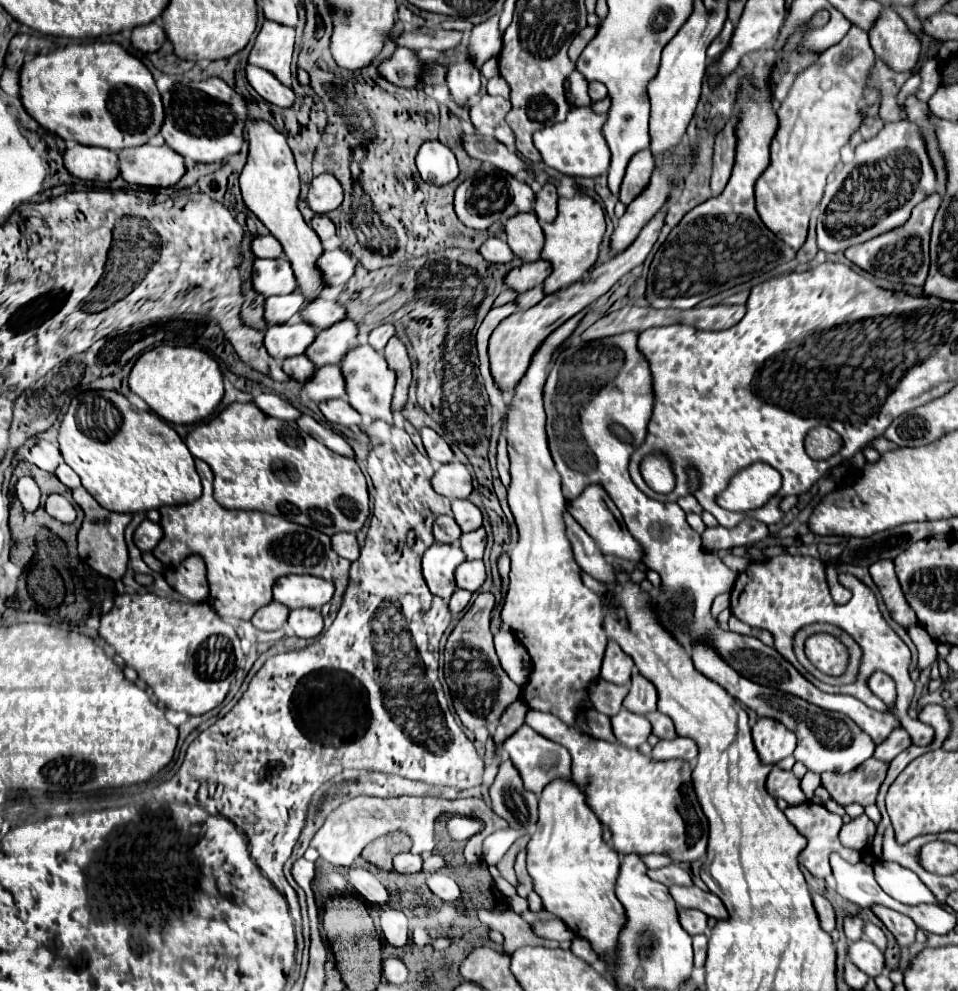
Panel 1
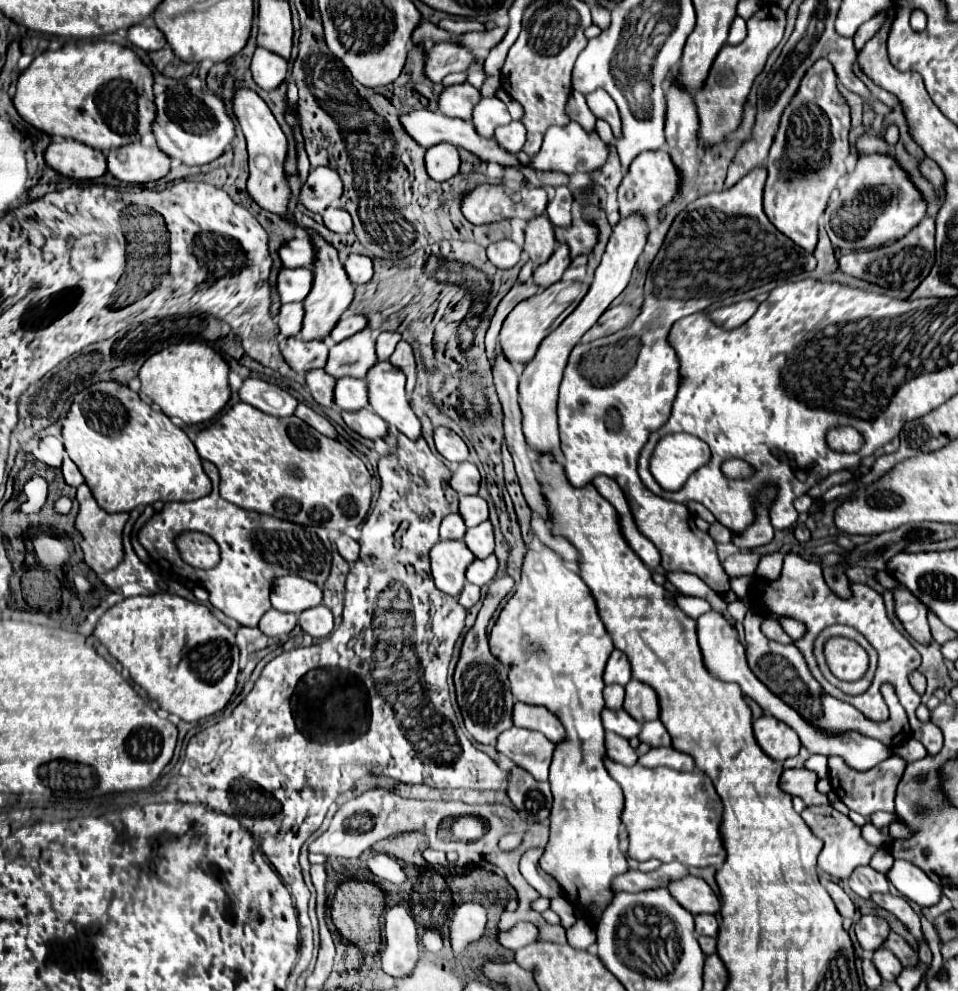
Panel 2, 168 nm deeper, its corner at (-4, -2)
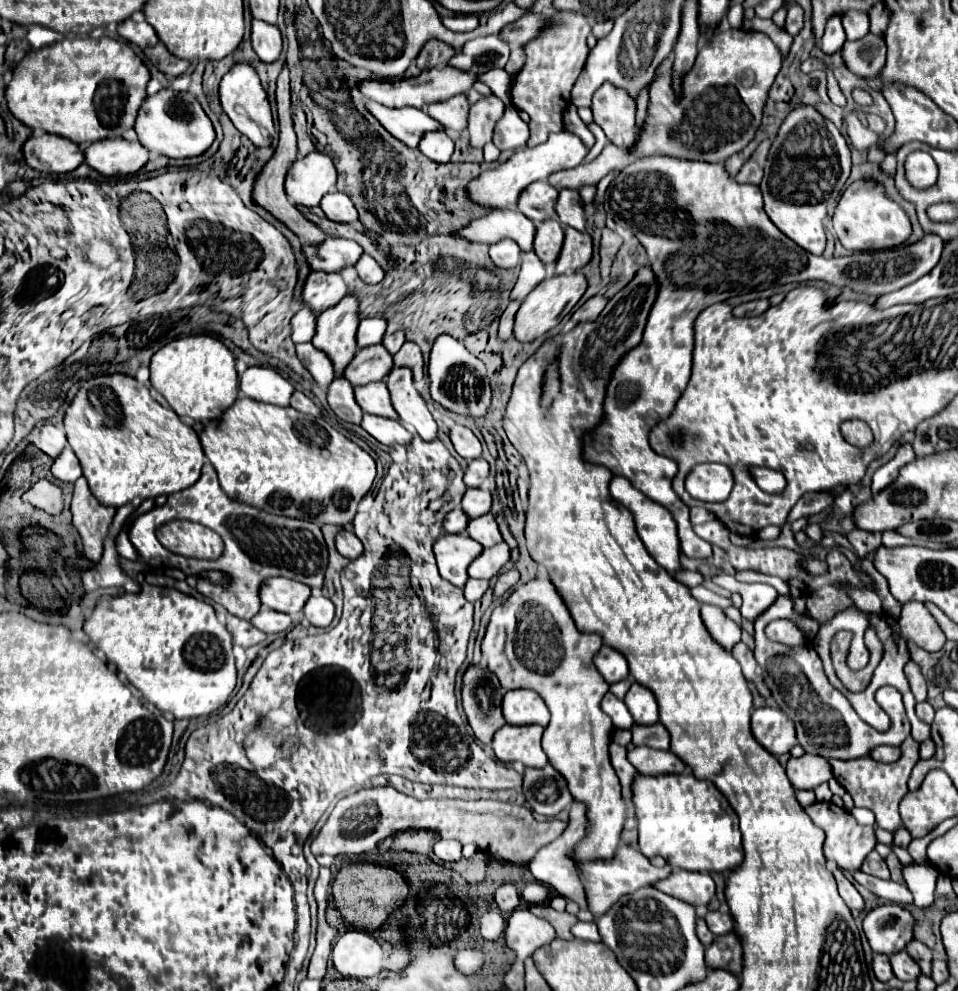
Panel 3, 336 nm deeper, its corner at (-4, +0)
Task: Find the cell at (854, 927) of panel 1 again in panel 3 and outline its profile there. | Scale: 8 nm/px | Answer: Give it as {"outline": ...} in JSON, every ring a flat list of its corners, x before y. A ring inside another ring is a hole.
{"outline":[[887,903,867,913,863,919,863,931,875,953,893,955,913,941,915,917,903,905]]}

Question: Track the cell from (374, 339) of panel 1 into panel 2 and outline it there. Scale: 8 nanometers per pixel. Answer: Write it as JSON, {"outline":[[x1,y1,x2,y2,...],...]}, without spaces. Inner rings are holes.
{"outline":[[385,331,385,333,381,333,379,337,377,337,377,357,379,357,379,361,385,361,385,359,389,359,391,357,391,353,393,353,393,349,395,349,395,345,399,343,399,339,401,339,401,335,399,333,395,333,395,331]]}

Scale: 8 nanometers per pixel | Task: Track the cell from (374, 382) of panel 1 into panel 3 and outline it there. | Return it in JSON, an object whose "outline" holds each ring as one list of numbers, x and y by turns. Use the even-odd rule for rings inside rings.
{"outline":[[393,367,389,381,387,381,391,399,393,399,393,407,399,413,401,423,413,425,425,441,433,441,433,439,437,439,437,423,435,423,433,415,429,413,425,399,413,387,411,375,413,375,411,369]]}

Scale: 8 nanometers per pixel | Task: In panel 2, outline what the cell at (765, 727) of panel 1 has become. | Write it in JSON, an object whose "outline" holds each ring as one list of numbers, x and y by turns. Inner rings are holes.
{"outline":[[763,715,753,723,753,733,763,749,771,759,785,761,789,757,797,757,801,749,801,741,797,733,783,721,775,719,773,715]]}

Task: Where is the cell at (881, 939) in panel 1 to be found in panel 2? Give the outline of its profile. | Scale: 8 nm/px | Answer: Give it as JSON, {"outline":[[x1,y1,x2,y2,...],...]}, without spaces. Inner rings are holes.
{"outline":[[891,933,889,939,887,939,887,943,885,943,885,947,891,949,891,953,903,963,903,967,911,967,911,965,917,963,917,959,913,955,913,949,907,945,907,941,901,935]]}

